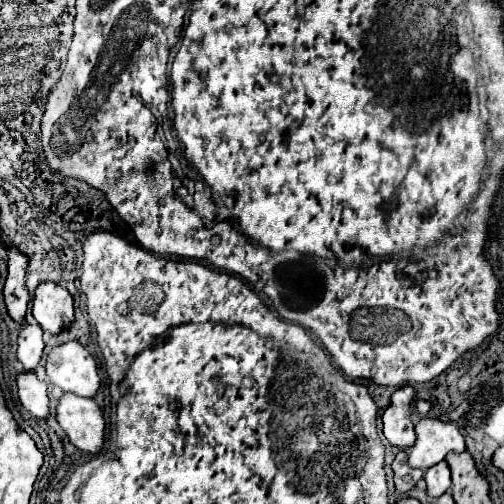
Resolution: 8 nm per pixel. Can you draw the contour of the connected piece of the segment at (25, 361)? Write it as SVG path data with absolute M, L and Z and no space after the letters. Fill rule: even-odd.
M27 320L19 326L19 338L17 338L17 358L23 364L25 370L33 370L41 356L43 356L43 330L37 322Z

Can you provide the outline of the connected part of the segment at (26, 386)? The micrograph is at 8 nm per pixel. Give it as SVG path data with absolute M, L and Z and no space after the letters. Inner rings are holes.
M17 372L17 386L19 386L19 400L21 404L37 418L45 418L49 412L49 398L47 398L47 384L35 376L35 372Z

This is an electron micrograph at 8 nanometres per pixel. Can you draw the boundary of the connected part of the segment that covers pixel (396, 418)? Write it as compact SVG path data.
M403 386L393 394L391 406L383 414L383 434L387 442L399 450L411 448L415 440L415 432L411 424L413 400L415 400L415 388Z

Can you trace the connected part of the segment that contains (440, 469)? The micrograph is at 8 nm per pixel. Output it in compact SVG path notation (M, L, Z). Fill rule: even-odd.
M439 462L439 464L431 466L423 478L427 482L427 496L439 498L441 494L445 494L451 488L451 472L449 472L447 462Z

